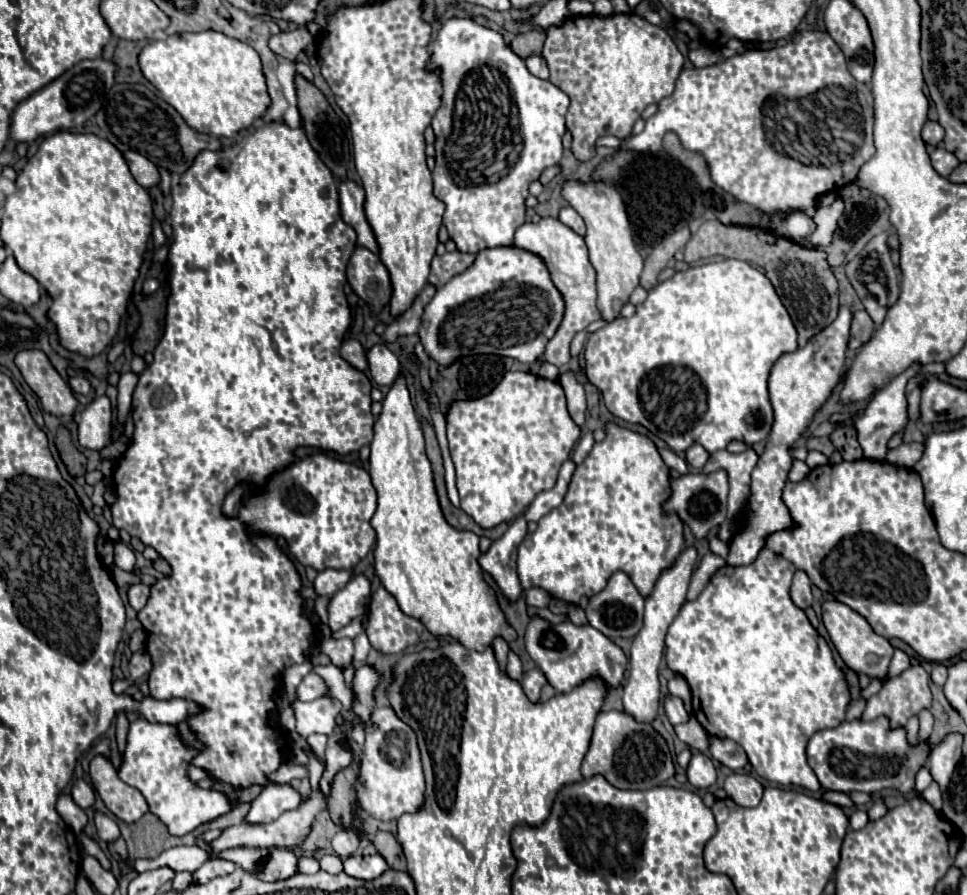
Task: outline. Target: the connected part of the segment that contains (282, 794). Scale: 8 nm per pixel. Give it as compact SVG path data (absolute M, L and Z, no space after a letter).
M267 784L265 790L253 800L253 806L247 814L249 824L273 822L285 810L293 810L303 802L301 794L291 784Z

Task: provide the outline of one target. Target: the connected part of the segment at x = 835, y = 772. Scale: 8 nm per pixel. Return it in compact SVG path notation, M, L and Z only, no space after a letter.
M861 718L851 722L841 722L835 728L825 728L815 732L807 742L809 766L817 774L823 790L833 792L869 792L877 794L885 788L893 788L901 794L909 794L915 788L915 776L931 754L929 742L917 742L917 746L907 742L905 728L891 728L889 718L875 718L873 722L863 722Z

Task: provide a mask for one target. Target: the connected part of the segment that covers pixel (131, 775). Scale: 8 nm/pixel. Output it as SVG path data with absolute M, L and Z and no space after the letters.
M137 718L129 726L125 752L121 756L121 766L117 770L119 778L129 786L137 788L145 796L149 810L167 826L171 836L185 836L193 832L197 826L217 820L219 816L237 808L235 798L219 790L199 788L189 778L191 760L197 754L199 750L195 746L189 746L181 740L177 726L149 722L145 718Z

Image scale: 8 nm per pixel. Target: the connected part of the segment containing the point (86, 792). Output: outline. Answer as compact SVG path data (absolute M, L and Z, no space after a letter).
M77 780L77 782L73 784L71 796L73 796L75 804L79 804L83 810L89 808L89 806L93 806L93 802L95 802L93 790L91 790L91 786L89 786L85 780Z

